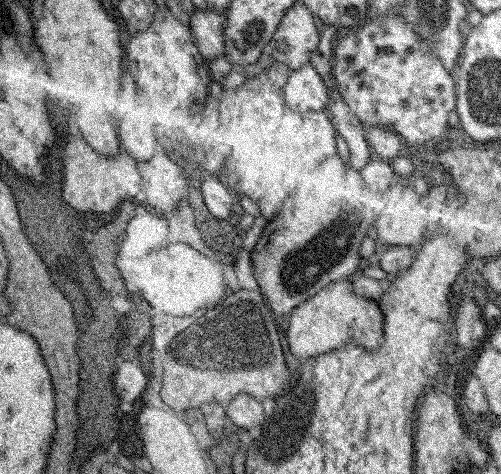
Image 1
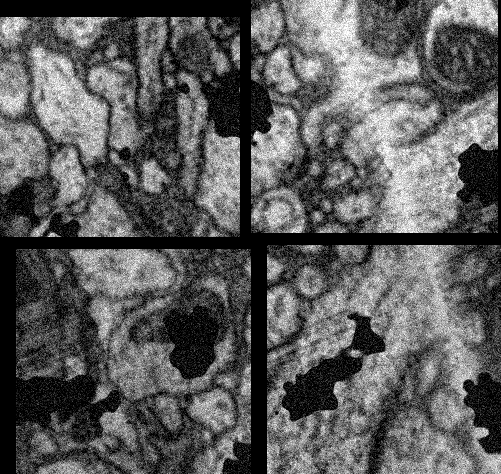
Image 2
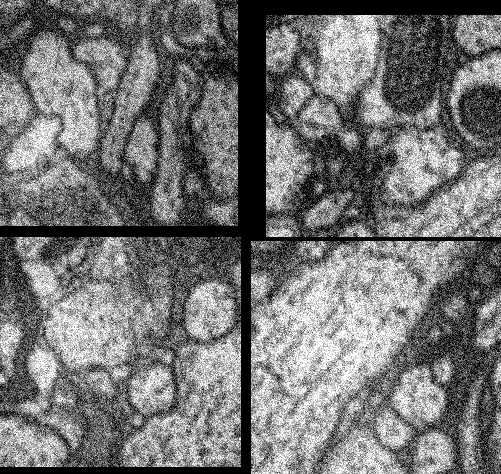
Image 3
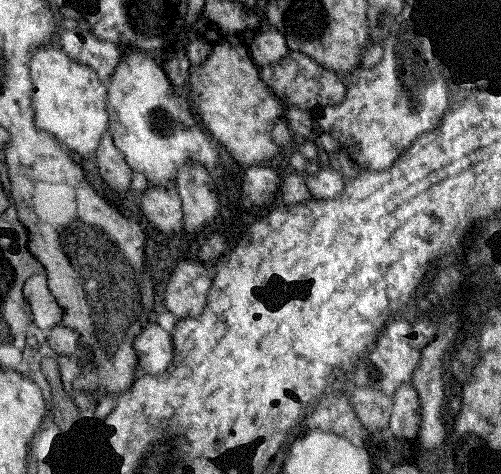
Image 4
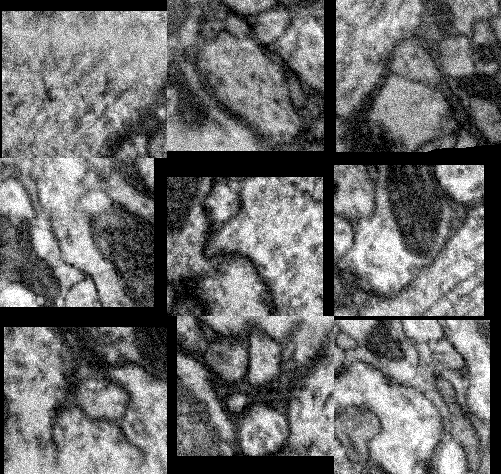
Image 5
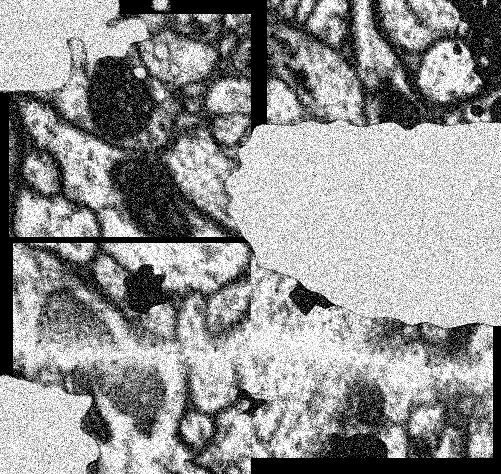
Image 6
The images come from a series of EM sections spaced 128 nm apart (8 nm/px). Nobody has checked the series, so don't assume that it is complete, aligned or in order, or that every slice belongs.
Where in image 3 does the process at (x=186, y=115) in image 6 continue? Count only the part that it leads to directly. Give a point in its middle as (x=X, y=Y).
(x=168, y=205)

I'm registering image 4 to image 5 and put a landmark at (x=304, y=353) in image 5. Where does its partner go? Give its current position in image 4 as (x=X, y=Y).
(x=240, y=227)

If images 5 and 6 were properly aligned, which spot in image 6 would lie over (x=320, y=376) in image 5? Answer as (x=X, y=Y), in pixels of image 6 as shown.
(x=245, y=322)

